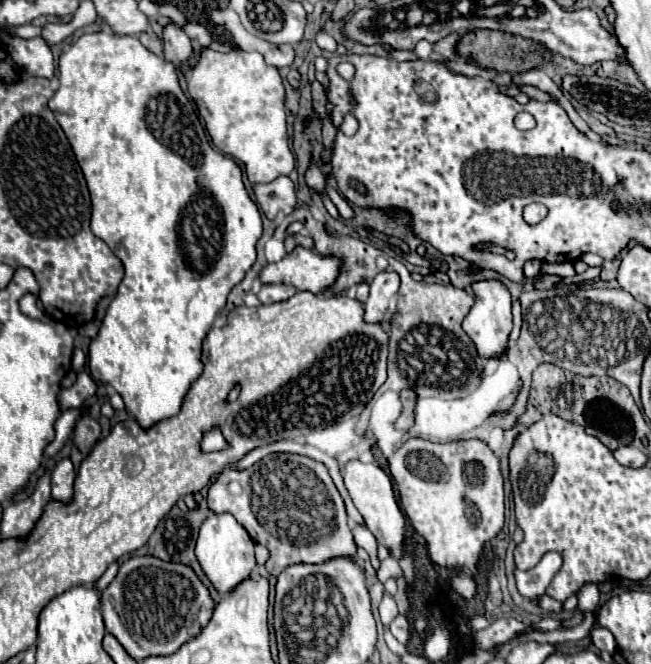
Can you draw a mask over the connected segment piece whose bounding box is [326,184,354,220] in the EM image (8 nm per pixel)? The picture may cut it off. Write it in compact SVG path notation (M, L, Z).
M326 184L326 191L328 197L337 207L339 214L343 219L347 220L354 217L353 209L350 207L348 201L345 200L345 198L338 192L338 190Z

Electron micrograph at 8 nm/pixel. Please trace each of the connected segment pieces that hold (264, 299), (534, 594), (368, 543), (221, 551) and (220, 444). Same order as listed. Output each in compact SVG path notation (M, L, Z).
M263 285L261 293L259 293L259 301L263 305L271 305L271 303L279 303L279 301L287 301L297 293L295 287L291 285Z
M549 551L543 555L543 559L529 571L515 571L515 579L517 579L517 589L519 593L533 601L539 603L539 599L543 597L547 585L551 583L551 579L557 575L557 571L561 569L563 559L559 553Z
M355 525L355 527L353 527L353 539L355 539L355 543L357 543L359 547L363 547L363 549L369 553L371 565L373 565L373 569L377 571L379 565L381 565L381 561L379 561L379 557L377 557L377 541L375 541L373 533L371 533L369 529L361 527L361 525Z
M211 513L199 531L199 539L197 539L197 559L203 567L203 571L207 573L207 577L211 579L211 583L215 585L215 589L219 593L227 593L229 589L233 589L233 585L237 585L239 581L243 581L245 577L249 577L255 569L255 555L253 555L253 541L249 537L249 533L245 531L245 527L231 515L231 513Z
M211 429L209 433L205 433L205 437L201 441L201 449L205 449L205 451L225 449L225 439L221 437L221 431L219 429Z

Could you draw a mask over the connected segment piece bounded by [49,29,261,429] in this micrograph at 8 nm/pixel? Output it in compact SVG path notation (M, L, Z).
M109 29L105 31L95 31L95 33L85 33L81 35L67 51L61 53L59 57L59 89L49 101L49 109L55 113L57 123L65 131L71 149L77 157L77 163L85 175L89 193L91 193L91 203L93 203L93 215L91 215L91 231L95 237L103 239L109 249L123 261L125 265L125 277L119 285L119 291L115 299L111 301L107 315L101 323L97 339L89 345L89 369L93 379L109 383L115 391L121 393L125 399L127 411L131 417L139 421L141 427L151 427L153 423L173 417L181 401L189 389L189 385L201 375L201 341L205 339L207 331L211 329L217 313L221 313L227 305L227 295L229 291L243 281L245 273L251 269L255 263L255 245L257 239L261 237L261 215L255 205L255 201L249 197L245 183L243 183L243 171L237 165L235 159L219 153L213 149L205 137L205 131L199 123L199 117L193 109L193 103L185 97L185 93L179 87L177 71L171 61L167 61L163 55L155 55L149 49L141 45L141 41L135 35L117 35Z

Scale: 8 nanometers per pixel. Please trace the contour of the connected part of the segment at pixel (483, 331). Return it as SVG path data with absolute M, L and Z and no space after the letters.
M483 279L473 283L475 305L463 321L465 333L477 345L481 357L493 357L507 347L507 337L511 331L511 293L501 279Z

